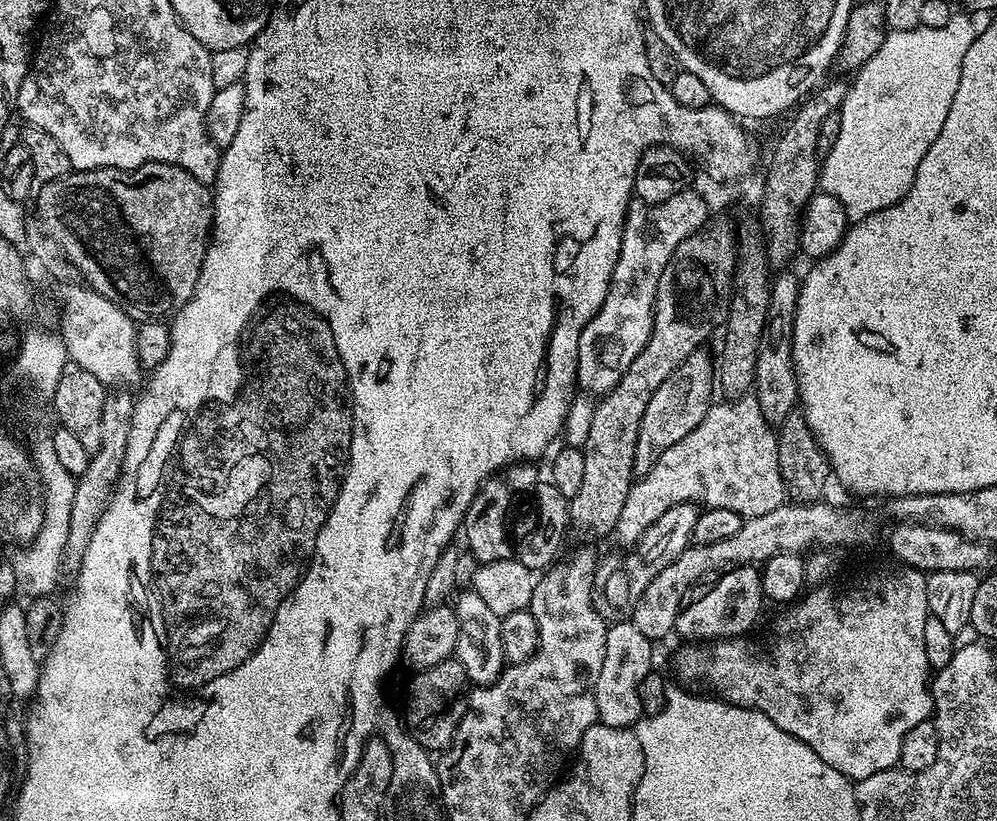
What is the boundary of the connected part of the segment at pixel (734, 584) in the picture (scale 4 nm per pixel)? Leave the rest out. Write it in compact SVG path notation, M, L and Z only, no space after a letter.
M747 564L729 566L719 572L711 572L688 589L688 595L680 606L676 619L675 635L689 636L692 642L715 642L743 637L760 616L760 607L766 601L759 571Z

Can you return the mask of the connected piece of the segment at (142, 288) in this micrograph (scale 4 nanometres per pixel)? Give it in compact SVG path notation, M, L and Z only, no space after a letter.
M154 162L130 169L73 170L57 180L43 181L39 188L35 193L36 216L44 235L59 246L87 287L102 294L102 298L110 298L134 322L171 317L192 297L212 235L209 185L178 166Z

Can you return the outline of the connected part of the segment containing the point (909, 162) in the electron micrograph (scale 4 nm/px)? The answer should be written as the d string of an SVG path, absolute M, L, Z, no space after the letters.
M952 15L950 22L941 28L889 31L882 46L878 46L878 54L855 73L856 81L851 81L844 103L838 109L838 138L834 138L834 146L823 157L819 183L823 195L838 198L849 221L861 220L900 203L918 174L918 166L922 166L922 158L926 158L926 150L942 134L946 114L950 114L950 102L954 102L954 90L958 90L962 78L962 58L966 58L966 50L970 50L978 35L977 17L963 15Z

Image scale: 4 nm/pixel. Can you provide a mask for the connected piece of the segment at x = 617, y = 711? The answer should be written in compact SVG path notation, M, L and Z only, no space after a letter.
M616 622L606 634L606 658L596 683L596 714L599 723L615 728L632 728L644 715L640 701L640 687L649 672L653 671L652 648L654 641L646 638L642 630L631 622Z

